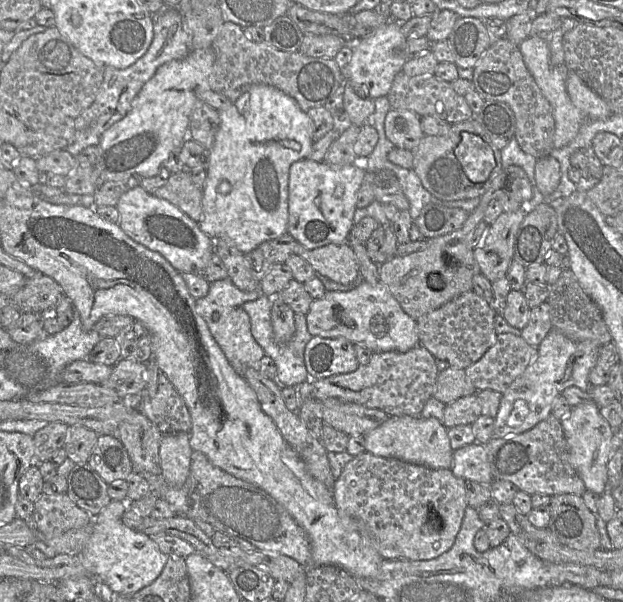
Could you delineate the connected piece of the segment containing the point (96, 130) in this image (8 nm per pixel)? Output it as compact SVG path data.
M96 104L75 119L75 140L65 148L73 156L88 146L98 145L102 134L114 124L104 122L104 115L101 115L100 110L96 111L95 107Z

